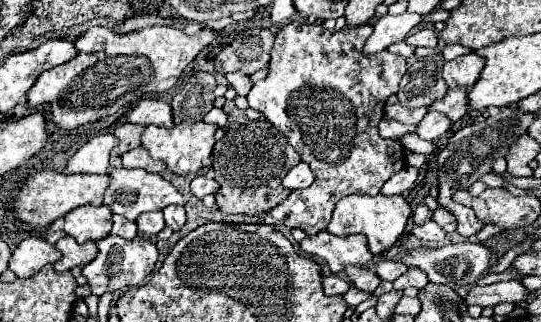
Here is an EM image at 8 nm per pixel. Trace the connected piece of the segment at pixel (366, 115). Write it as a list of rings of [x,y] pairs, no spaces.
[[[289,22],[289,24],[285,24],[285,26],[281,28],[281,32],[277,34],[277,38],[275,38],[275,46],[273,46],[273,52],[271,52],[271,62],[269,62],[269,74],[267,74],[261,82],[255,82],[253,88],[251,88],[251,92],[247,94],[249,106],[255,108],[255,110],[259,110],[259,112],[287,138],[287,142],[301,154],[301,158],[311,166],[311,170],[313,170],[313,174],[315,174],[315,182],[313,182],[309,188],[305,188],[305,190],[293,190],[287,200],[283,200],[279,206],[275,206],[275,208],[269,210],[269,214],[273,216],[275,222],[279,222],[279,224],[283,224],[283,226],[287,226],[287,228],[301,228],[307,236],[315,236],[315,234],[319,234],[319,232],[323,232],[323,230],[327,228],[329,218],[331,218],[331,214],[333,214],[333,208],[335,208],[335,204],[337,204],[343,196],[347,196],[347,194],[369,194],[369,196],[379,194],[379,192],[381,192],[381,186],[383,186],[393,174],[397,174],[397,172],[405,166],[405,152],[403,152],[401,142],[399,142],[399,140],[385,140],[385,138],[381,138],[379,132],[377,132],[377,124],[379,124],[379,120],[383,118],[383,106],[385,106],[387,96],[391,96],[391,94],[395,94],[395,92],[399,90],[399,82],[401,82],[401,78],[403,78],[405,72],[407,72],[407,62],[405,62],[405,58],[395,56],[395,54],[391,54],[391,52],[387,52],[387,50],[383,50],[383,52],[379,52],[379,54],[373,54],[373,56],[363,56],[361,48],[363,48],[365,40],[371,36],[371,30],[373,30],[371,24],[345,26],[345,28],[339,30],[339,32],[329,32],[329,30],[321,28],[321,26],[305,24],[305,22]]]

